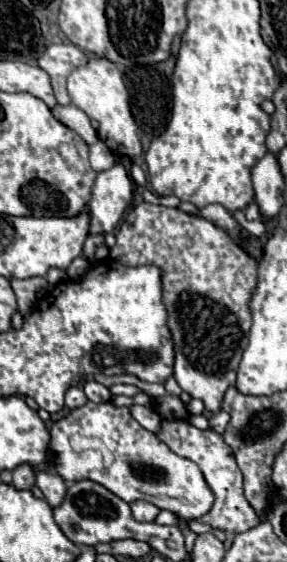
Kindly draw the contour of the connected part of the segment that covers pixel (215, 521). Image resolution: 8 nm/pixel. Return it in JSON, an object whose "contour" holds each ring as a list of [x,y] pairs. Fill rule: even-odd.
{"contour":[[[161,418],[161,428],[157,432],[157,438],[161,442],[165,442],[179,456],[193,460],[203,472],[203,476],[215,496],[215,502],[213,502],[213,508],[199,518],[199,522],[203,522],[211,528],[217,528],[217,530],[225,530],[229,534],[241,534],[259,524],[257,512],[251,508],[251,504],[247,502],[247,498],[243,494],[243,474],[235,462],[235,454],[227,446],[227,442],[223,440],[221,434],[217,434],[211,428],[199,430],[191,422],[181,422],[177,418]]]}

